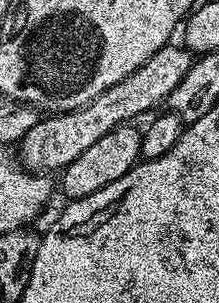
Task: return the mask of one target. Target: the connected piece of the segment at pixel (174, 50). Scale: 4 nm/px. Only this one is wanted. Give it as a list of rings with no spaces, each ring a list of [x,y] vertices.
[[[168,43],[161,47],[161,51],[149,55],[149,59],[145,59],[145,63],[137,67],[137,71],[133,71],[133,75],[121,79],[121,83],[113,83],[109,91],[97,95],[93,103],[69,113],[44,116],[33,123],[33,127],[29,127],[29,131],[25,131],[25,135],[17,142],[19,164],[40,175],[50,174],[50,169],[61,171],[66,165],[73,163],[77,155],[82,155],[92,143],[97,143],[101,135],[109,135],[109,131],[113,131],[118,125],[134,122],[134,117],[139,117],[142,113],[150,114],[158,110],[166,102],[173,87],[177,87],[177,83],[181,83],[181,79],[189,75],[192,60],[193,54],[183,48],[182,44]]]

